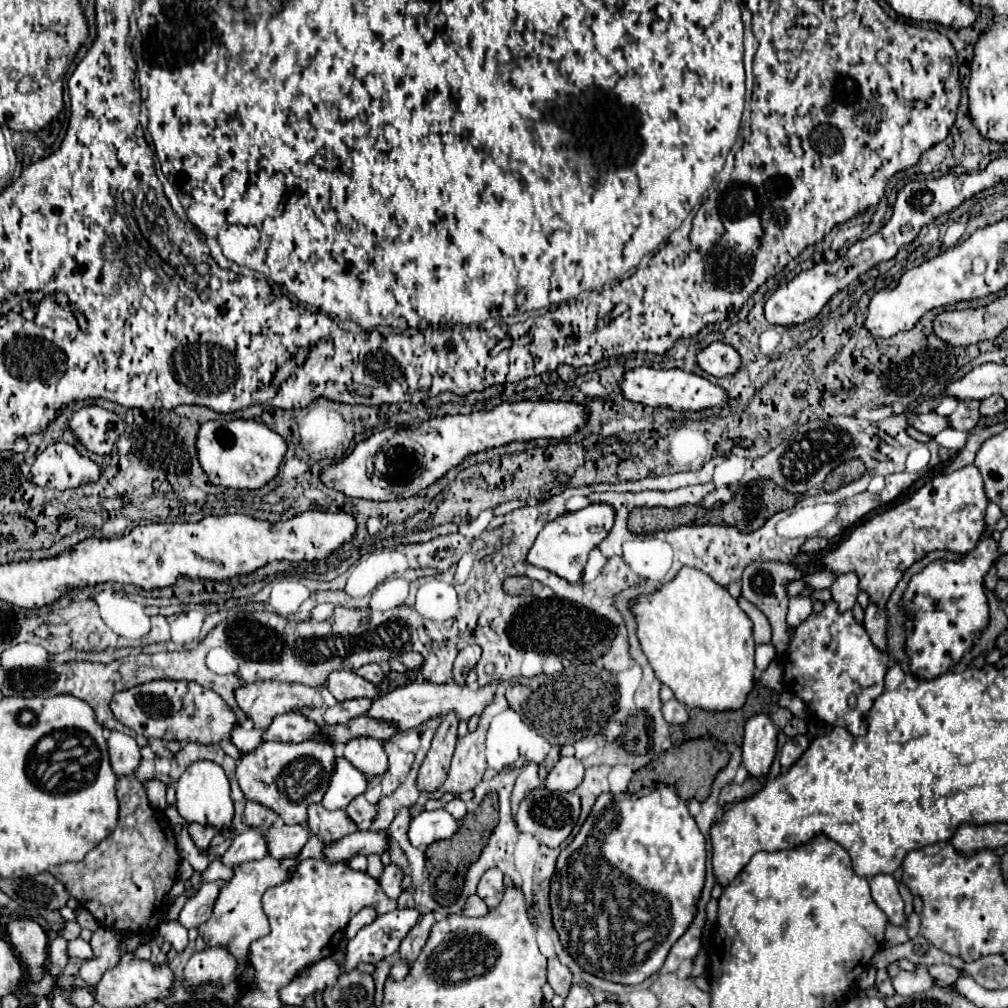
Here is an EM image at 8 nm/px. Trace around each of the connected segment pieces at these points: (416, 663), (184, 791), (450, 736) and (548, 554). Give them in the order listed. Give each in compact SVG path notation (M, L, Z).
M402 653L398 657L392 657L388 663L390 663L390 669L404 673L410 669L418 669L422 665L422 655L420 653Z
M194 761L176 783L176 809L188 823L204 823L220 829L230 827L234 807L230 799L230 783L226 773L214 761Z
M446 713L446 717L442 719L430 751L420 767L418 773L418 789L420 791L436 791L448 775L450 769L450 759L454 753L454 745L456 745L456 729L458 729L458 717L456 713Z
M592 503L576 513L560 515L554 521L546 523L546 527L538 533L528 553L528 563L566 579L570 585L576 585L586 567L588 553L596 545L600 545L602 539L606 539L606 535L612 529L612 523L614 523L614 509L610 505L600 505L600 503Z

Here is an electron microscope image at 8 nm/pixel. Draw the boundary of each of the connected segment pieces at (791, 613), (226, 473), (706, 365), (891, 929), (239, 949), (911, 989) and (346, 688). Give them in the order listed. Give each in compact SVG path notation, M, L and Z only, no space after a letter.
M798 595L798 597L790 597L790 605L788 605L788 625L790 627L798 627L808 615L812 613L812 599Z
M230 419L230 421L206 421L196 437L198 461L204 473L214 485L234 489L258 489L266 485L278 473L278 465L284 459L284 439L268 429L264 423L252 419Z
M722 341L710 343L708 347L700 349L696 355L696 361L702 371L706 371L708 375L714 375L714 377L726 377L726 375L738 371L738 367L740 367L738 351Z
M888 925L886 927L886 943L888 945L898 945L898 943L906 943L908 935L906 935L906 927L902 925Z
M264 857L260 861L248 861L242 863L238 867L234 867L234 877L230 881L226 881L220 889L220 895L216 899L212 917L198 927L200 935L206 939L206 943L212 945L224 945L238 961L248 957L250 945L252 941L268 935L268 917L262 911L262 895L268 887L282 883L284 879L288 879L288 867L294 865L294 859L284 859L284 861L276 861L272 857Z
M920 967L916 969L916 973L908 973L908 971L900 971L894 979L892 979L892 985L896 989L898 995L904 997L911 997L914 993L920 993L920 991L926 991L934 985L934 979L928 975L928 969L926 967Z
M332 671L326 681L326 689L336 697L336 701L356 699L356 697L368 697L368 699L378 697L376 687L352 671Z

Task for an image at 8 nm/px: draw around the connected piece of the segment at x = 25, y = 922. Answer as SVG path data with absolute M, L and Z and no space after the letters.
M16 919L8 927L8 941L12 941L14 949L20 953L26 963L26 973L32 981L40 981L44 977L44 967L48 967L48 939L44 929L32 919Z

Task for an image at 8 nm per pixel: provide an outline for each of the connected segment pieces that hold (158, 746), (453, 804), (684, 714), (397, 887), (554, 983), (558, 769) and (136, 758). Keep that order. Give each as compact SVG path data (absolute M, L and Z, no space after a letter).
M152 739L148 741L150 749L158 755L158 757L168 757L172 759L178 751L180 751L180 743L178 741L164 741L164 739Z
M454 799L450 803L444 805L444 809L448 809L448 813L452 813L452 817L456 817L456 821L462 821L466 815L466 803L460 799Z
M670 699L662 705L662 713L664 713L664 719L672 725L684 725L688 721L688 711L686 711L686 705L676 701L676 699Z
M390 863L390 865L384 867L384 873L380 875L380 887L384 889L384 893L390 899L398 899L398 895L402 893L402 885L400 885L402 877L404 877L404 873L398 865Z
M558 957L548 959L548 983L560 997L566 997L572 985L572 971L566 965L562 965Z
M562 757L548 773L544 787L548 791L574 791L584 779L584 767L576 757Z
M112 731L108 737L108 751L110 751L110 765L116 773L116 777L136 771L136 767L140 763L140 747L136 745L136 741L130 735Z

